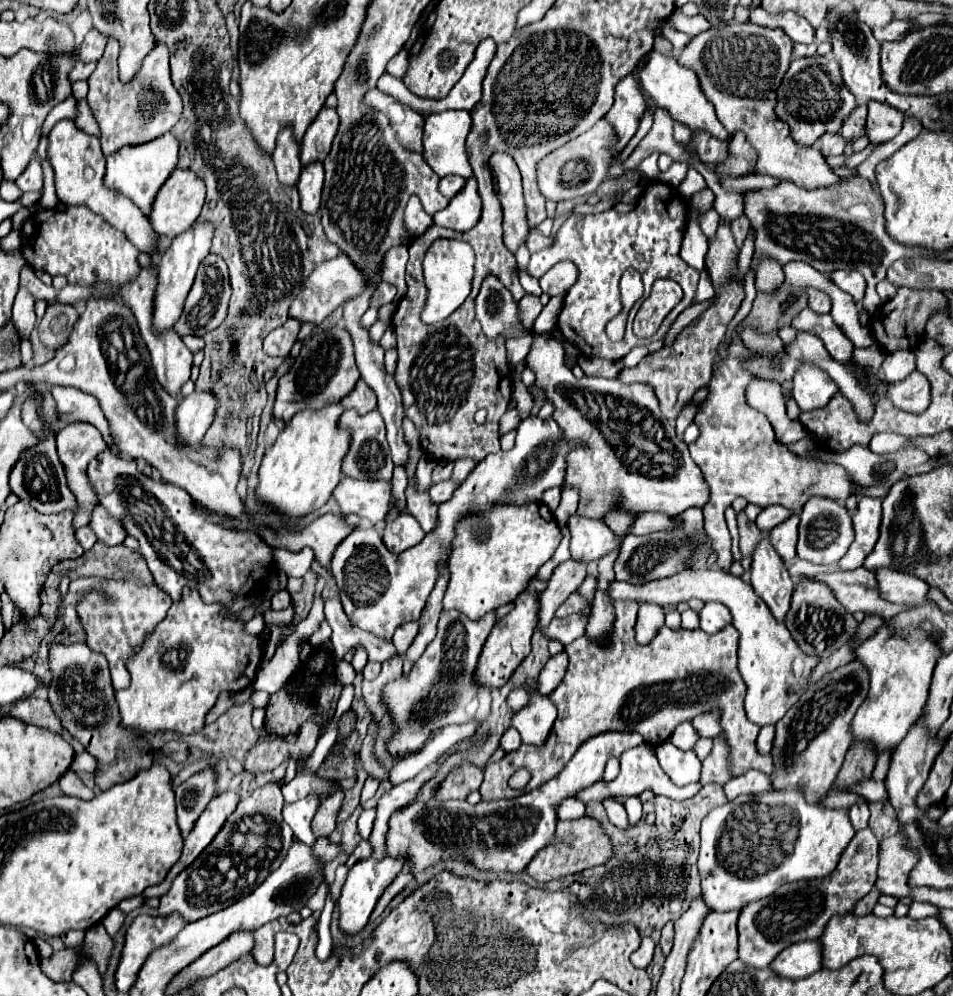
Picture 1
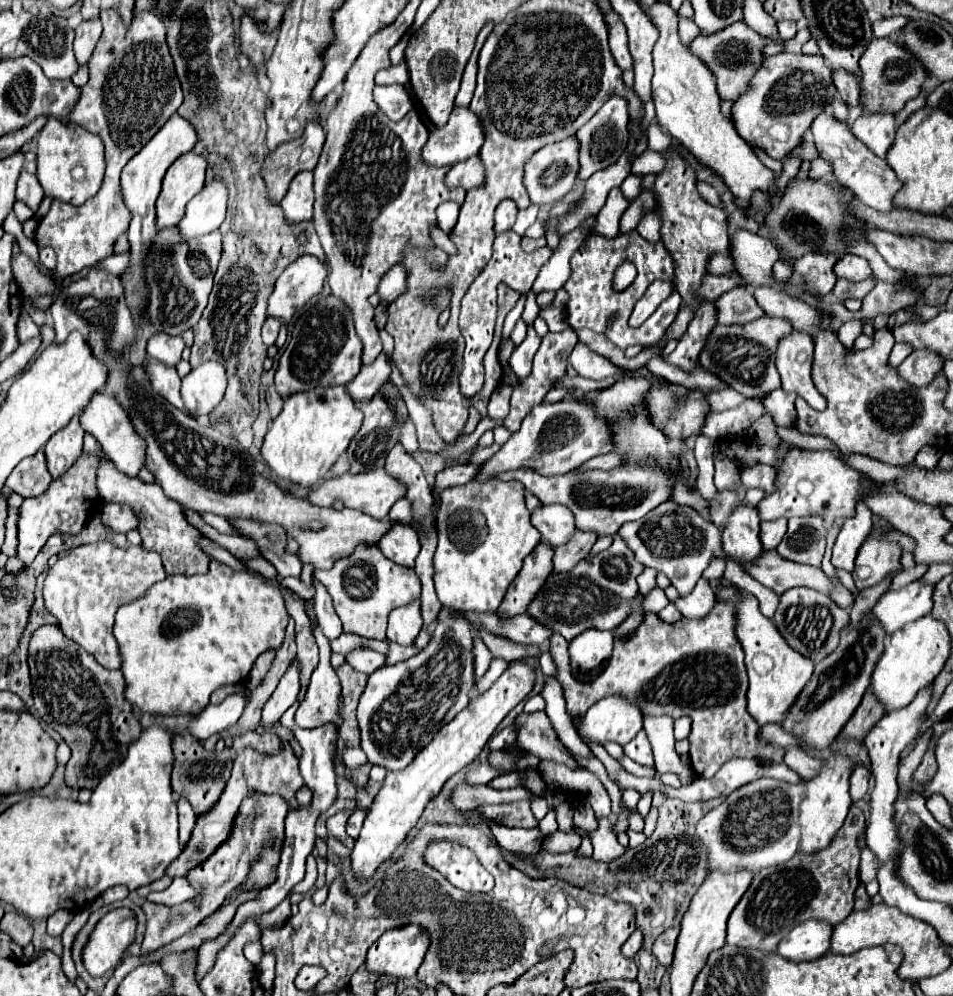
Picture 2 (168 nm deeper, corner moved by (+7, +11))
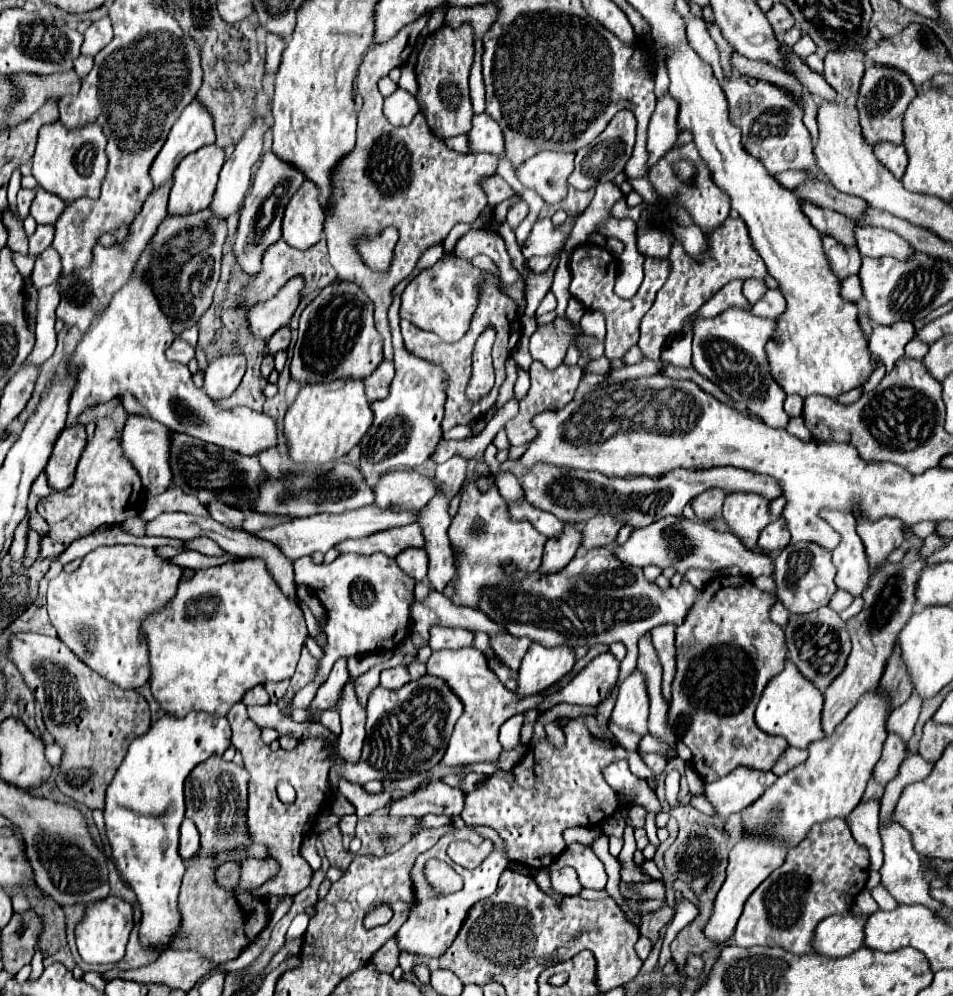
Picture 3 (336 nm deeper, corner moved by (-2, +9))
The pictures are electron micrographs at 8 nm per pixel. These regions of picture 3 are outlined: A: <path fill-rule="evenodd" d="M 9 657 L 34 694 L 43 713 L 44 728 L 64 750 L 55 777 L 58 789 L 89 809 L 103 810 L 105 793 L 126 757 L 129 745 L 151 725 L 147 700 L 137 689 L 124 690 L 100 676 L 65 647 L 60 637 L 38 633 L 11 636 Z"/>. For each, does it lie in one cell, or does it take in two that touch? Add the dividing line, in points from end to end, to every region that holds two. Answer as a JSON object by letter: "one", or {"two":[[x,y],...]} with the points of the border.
{"A":"one"}

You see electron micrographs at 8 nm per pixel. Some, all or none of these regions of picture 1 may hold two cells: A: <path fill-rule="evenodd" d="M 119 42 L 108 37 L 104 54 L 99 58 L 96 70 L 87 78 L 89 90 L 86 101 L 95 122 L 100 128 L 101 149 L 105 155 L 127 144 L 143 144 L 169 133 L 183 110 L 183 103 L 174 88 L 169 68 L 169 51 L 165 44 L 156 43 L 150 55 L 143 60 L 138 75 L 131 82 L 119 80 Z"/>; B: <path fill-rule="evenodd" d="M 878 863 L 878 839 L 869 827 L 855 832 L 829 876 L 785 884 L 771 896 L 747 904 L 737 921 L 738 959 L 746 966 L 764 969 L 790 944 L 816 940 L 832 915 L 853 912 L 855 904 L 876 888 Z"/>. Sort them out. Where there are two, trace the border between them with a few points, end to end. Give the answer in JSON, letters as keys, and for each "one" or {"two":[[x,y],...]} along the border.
{"A":"one","B":"one"}

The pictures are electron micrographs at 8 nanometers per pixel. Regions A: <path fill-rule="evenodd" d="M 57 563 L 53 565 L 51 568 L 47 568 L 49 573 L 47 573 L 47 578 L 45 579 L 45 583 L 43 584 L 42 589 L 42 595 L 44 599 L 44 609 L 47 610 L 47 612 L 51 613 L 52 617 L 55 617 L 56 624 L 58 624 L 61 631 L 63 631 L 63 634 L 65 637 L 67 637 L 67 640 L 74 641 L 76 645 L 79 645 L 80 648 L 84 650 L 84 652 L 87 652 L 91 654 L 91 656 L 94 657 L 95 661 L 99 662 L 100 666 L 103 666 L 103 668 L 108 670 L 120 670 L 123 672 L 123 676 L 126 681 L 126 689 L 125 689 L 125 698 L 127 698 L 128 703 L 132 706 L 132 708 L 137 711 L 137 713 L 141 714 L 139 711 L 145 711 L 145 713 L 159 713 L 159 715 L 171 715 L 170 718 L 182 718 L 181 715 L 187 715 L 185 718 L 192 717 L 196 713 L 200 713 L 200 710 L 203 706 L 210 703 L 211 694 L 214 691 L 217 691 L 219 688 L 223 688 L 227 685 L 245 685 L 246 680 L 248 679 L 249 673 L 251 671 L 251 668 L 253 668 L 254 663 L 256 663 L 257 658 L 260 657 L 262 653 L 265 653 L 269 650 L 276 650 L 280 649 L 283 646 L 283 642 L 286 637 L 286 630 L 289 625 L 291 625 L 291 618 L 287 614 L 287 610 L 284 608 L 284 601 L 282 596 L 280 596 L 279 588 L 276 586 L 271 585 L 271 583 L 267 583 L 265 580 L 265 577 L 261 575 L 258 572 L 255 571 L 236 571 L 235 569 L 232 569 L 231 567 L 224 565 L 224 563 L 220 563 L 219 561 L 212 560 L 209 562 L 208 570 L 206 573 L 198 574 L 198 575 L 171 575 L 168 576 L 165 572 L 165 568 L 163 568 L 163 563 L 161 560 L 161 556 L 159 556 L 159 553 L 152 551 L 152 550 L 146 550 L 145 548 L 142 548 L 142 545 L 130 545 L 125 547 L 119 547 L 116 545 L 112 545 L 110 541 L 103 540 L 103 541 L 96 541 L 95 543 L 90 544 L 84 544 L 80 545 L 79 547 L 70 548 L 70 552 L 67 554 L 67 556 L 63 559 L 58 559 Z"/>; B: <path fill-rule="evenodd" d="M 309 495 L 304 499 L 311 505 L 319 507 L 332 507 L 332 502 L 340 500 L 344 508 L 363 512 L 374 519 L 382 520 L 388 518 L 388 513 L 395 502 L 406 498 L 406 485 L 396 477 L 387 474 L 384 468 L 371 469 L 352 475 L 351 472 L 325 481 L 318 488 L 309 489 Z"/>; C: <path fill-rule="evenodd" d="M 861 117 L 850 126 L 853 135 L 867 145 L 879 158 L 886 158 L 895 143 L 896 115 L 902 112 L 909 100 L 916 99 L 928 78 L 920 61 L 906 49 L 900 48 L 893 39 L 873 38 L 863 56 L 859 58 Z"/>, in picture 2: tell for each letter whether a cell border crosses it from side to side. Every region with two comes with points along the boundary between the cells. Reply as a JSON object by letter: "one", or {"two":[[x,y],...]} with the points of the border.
{"A":{"two":[[168,576],[154,582],[116,611],[112,634],[121,658],[120,669]]},"B":"one","C":{"two":[[863,114],[886,112],[895,116]]}}

